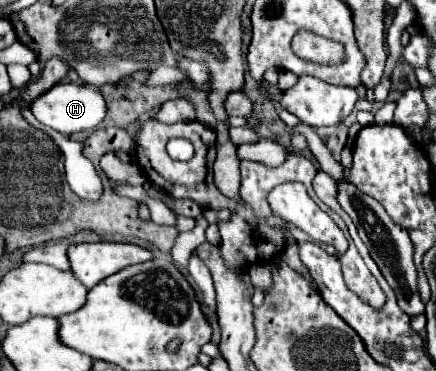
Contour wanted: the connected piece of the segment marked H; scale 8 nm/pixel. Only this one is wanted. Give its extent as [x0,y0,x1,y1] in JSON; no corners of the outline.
[31,83,107,135]

